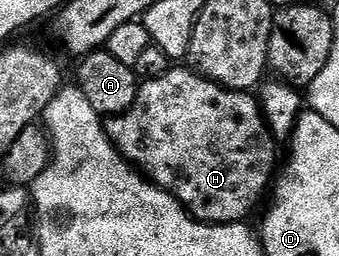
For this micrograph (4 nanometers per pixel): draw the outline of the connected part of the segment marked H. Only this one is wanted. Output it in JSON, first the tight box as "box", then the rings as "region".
{"box":[106,67,277,225],"region":[[[173,67],[166,71],[166,75],[162,75],[158,79],[150,79],[143,82],[133,105],[125,113],[118,113],[115,117],[107,118],[106,128],[108,130],[108,138],[112,140],[114,147],[132,166],[143,173],[145,178],[150,179],[153,185],[157,185],[159,189],[164,189],[172,197],[175,197],[197,221],[206,221],[210,225],[234,225],[243,222],[251,215],[252,208],[263,199],[264,192],[266,192],[266,197],[270,186],[273,184],[274,174],[277,172],[277,138],[273,137],[272,130],[265,123],[264,112],[260,109],[260,102],[251,92],[228,89],[225,85],[219,85],[210,79],[206,79],[201,73],[196,72],[191,67],[183,68]]]}

